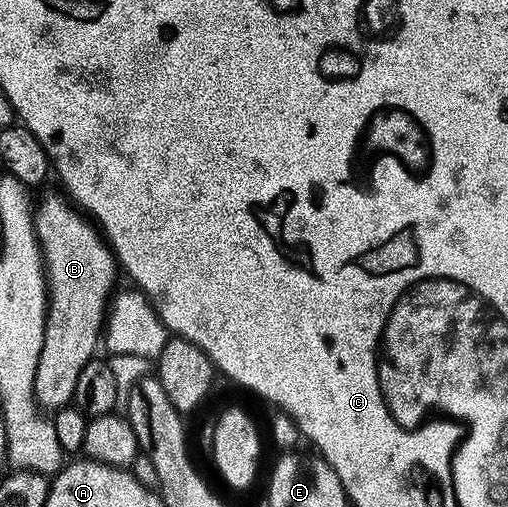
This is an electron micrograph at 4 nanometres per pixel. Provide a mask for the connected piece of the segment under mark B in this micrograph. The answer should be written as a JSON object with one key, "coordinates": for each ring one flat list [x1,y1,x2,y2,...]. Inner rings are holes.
{"coordinates":[[58,196,45,198,33,209,35,234,39,240,39,251,43,255,43,272,48,295,45,335,35,376,35,399,43,411,65,409,74,402,77,379,85,363,96,356,95,344,100,344,109,302,116,288,114,285,117,262,115,254,111,252,111,246,107,244,102,232,66,196]]}

